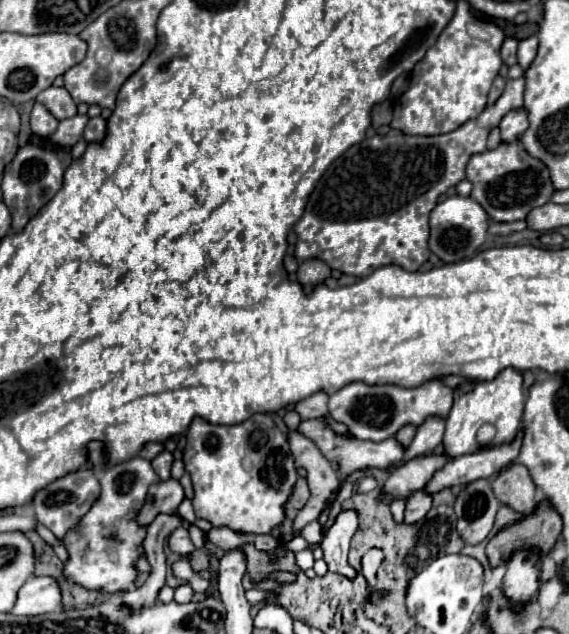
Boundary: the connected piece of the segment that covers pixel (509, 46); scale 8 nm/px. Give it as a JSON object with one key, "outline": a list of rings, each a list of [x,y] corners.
{"outline":[[[508,37],[508,39],[504,41],[502,49],[500,49],[500,57],[502,57],[502,61],[504,61],[508,67],[516,65],[516,45],[518,45],[518,41],[512,39],[512,37]]]}

